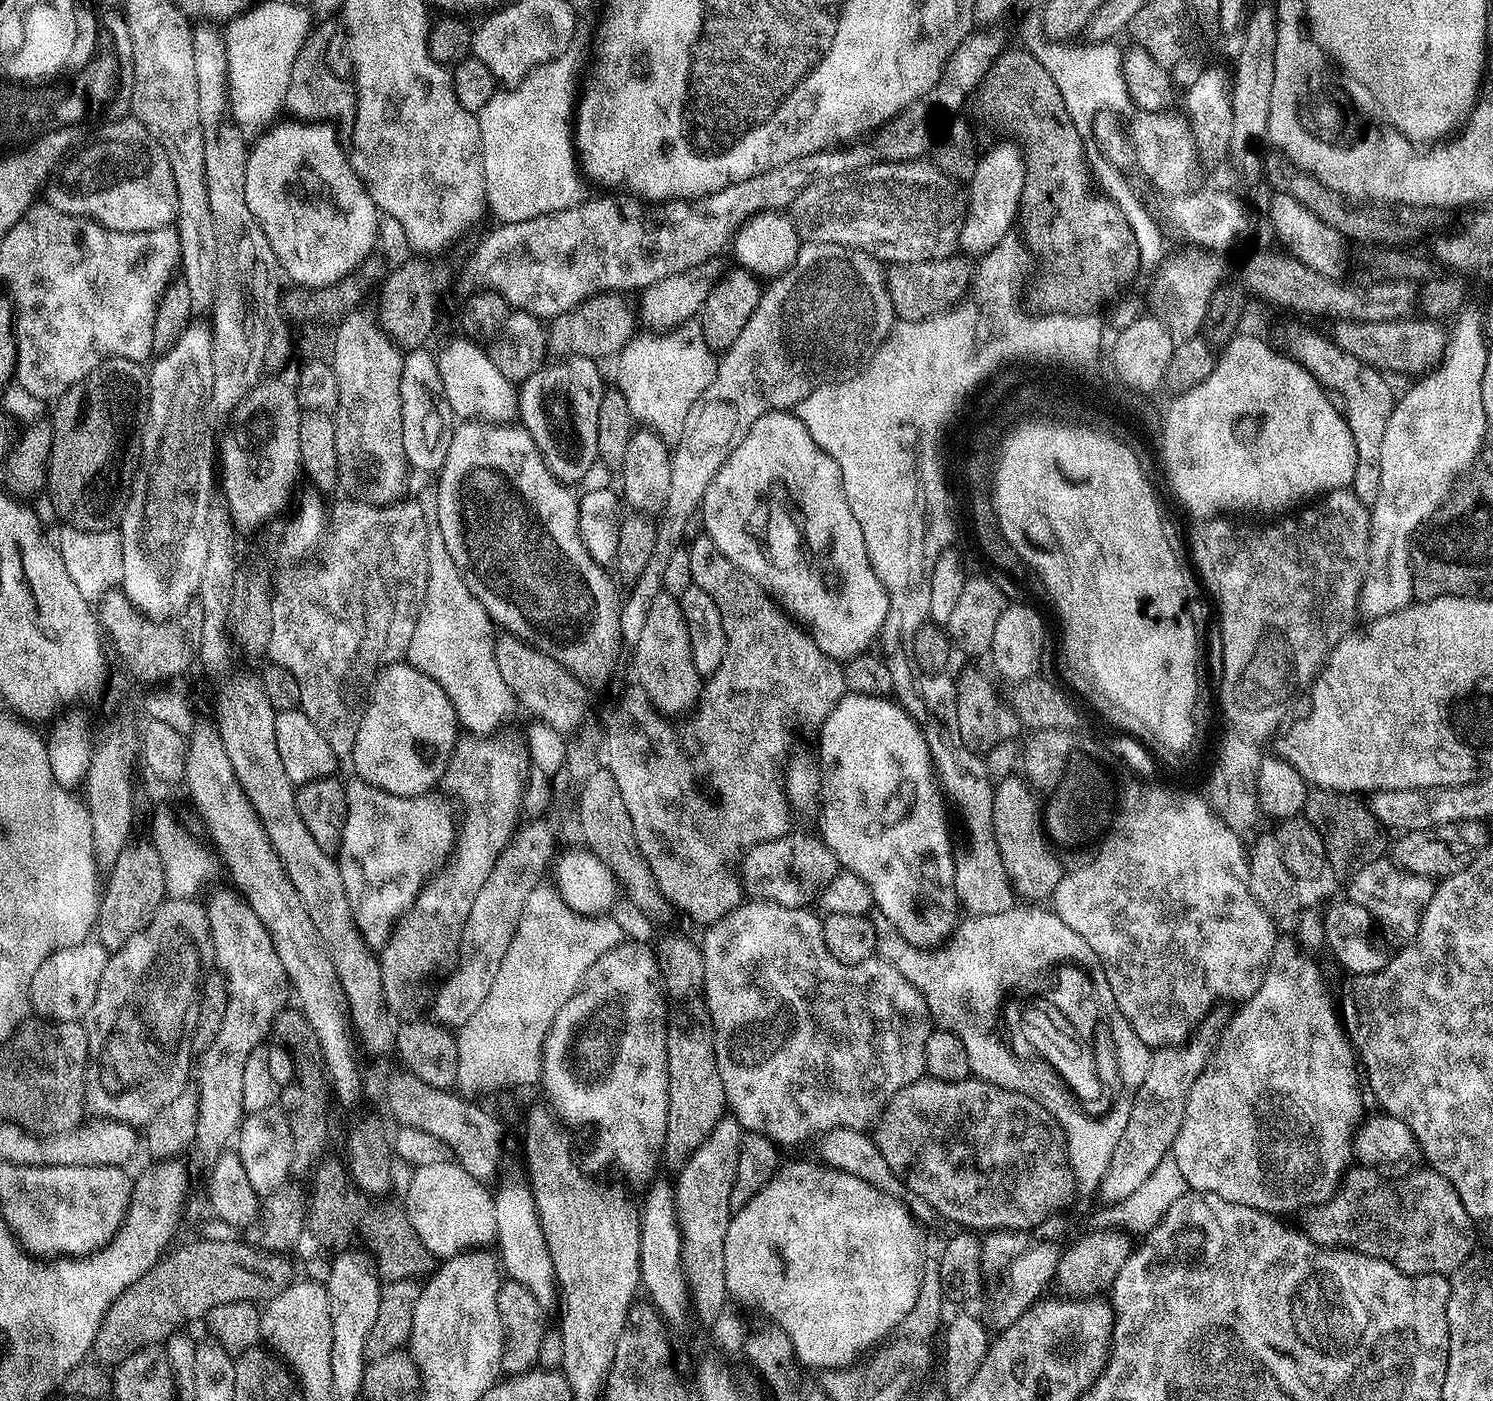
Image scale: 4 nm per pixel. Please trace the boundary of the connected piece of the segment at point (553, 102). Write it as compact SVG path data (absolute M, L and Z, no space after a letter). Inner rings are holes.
M567 50L555 59L537 65L516 87L498 90L482 106L476 121L480 127L482 146L482 170L487 211L492 212L501 224L526 222L542 214L566 210L585 199L586 192L580 185L582 173L578 167L578 157L574 147L574 105L578 100L578 80L580 56L575 50Z

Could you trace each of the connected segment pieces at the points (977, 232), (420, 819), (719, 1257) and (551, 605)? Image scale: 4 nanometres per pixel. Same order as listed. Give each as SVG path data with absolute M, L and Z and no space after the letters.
M1004 143L1008 144L1000 144L981 155L976 173L970 181L972 189L966 192L964 225L958 244L961 249L965 248L963 251L969 257L973 256L972 258L979 258L994 246L998 246L998 242L1002 242L1002 238L1013 231L1018 220L1024 189L1024 157L1015 143Z
M356 778L353 781L353 784L347 785L348 817L340 839L340 868L348 868L348 864L352 864L352 868L360 868L360 864L364 864L364 868L372 868L372 872L376 872L376 868L388 868L388 876L392 876L392 880L400 880L400 856L420 856L420 860L412 860L412 864L408 864L408 872L427 877L430 861L443 861L451 853L454 847L454 820L452 824L447 806L442 801L435 800L435 795L395 796L381 788L370 786L365 780Z
M736 1119L720 1120L706 1142L683 1161L681 1168L684 1169L674 1180L676 1221L680 1224L682 1262L688 1290L702 1290L702 1284L710 1278L712 1290L716 1290L716 1309L718 1304L727 1305L730 1300L726 1290L726 1230L734 1211L730 1194L738 1170L741 1139L742 1129Z
M460 422L452 429L452 437L450 438L450 450L446 450L446 462L440 468L438 479L435 481L434 488L442 488L442 502L448 502L448 494L450 496L462 496L464 500L464 508L466 508L466 516L470 520L472 532L470 534L470 550L472 550L472 558L476 562L476 568L480 570L480 574L498 590L506 592L510 598L514 598L518 602L518 606L526 612L526 616L530 616L538 626L542 626L544 634L548 634L552 640L532 640L528 645L537 648L542 654L546 654L550 658L554 658L554 662L558 662L570 674L574 674L574 678L578 678L580 683L589 689L604 688L612 680L612 675L616 672L616 667L620 664L620 648L622 649L622 635L620 633L620 605L622 603L621 593L616 593L617 581L608 577L609 569L605 565L596 561L592 555L586 550L586 546L580 537L580 527L578 526L578 510L580 509L580 501L577 493L569 485L564 484L559 478L548 468L548 464L544 461L544 456L537 448L534 438L523 426L513 426L511 423L483 423L483 422Z

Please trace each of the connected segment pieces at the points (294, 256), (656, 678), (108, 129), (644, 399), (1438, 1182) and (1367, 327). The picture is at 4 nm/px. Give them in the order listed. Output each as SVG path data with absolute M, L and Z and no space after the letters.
M276 122L271 125L259 137L260 140L251 145L248 161L246 162L246 206L250 206L250 214L254 214L254 218L258 222L258 226L262 226L262 230L266 234L266 238L270 242L270 246L274 250L274 254L278 258L283 275L292 279L291 283L296 286L306 288L321 288L322 286L330 286L334 282L338 282L342 278L346 278L346 274L350 274L359 264L363 262L367 256L373 255L376 248L376 231L378 230L378 222L380 216L375 202L370 198L370 194L364 188L364 183L358 178L358 174L352 169L352 161L349 153L342 145L336 141L337 129L328 122L288 122L292 124L280 124Z
M661 590L658 598L654 598L650 611L646 613L642 635L631 652L632 668L636 671L635 683L648 695L657 712L668 718L677 718L683 712L688 714L695 709L700 702L702 677L695 668L690 630L677 597Z
M120 118L101 123L87 137L89 140L77 150L76 156L69 155L59 161L46 185L46 202L66 214L86 216L89 220L98 221L103 228L119 232L149 232L169 227L175 221L178 206L170 158L166 158L166 150L158 146L158 142L146 130L146 126L142 126L142 122L134 118L116 119Z
M691 319L679 327L665 333L643 333L630 340L623 348L621 355L613 359L614 370L603 371L603 379L616 387L626 398L633 419L637 423L644 423L651 431L656 432L665 444L675 446L682 438L683 423L701 392L706 390L713 381L716 373L717 359L712 350L706 346L705 336L702 334L701 324L697 319Z
M1356 1167L1345 1175L1332 1199L1307 1209L1302 1232L1315 1244L1364 1252L1390 1262L1407 1276L1451 1274L1472 1255L1477 1247L1477 1225L1466 1214L1458 1190L1442 1174L1423 1170L1397 1180L1376 1180L1375 1167Z
M1401 318L1386 322L1370 322L1369 324L1354 320L1342 320L1335 326L1334 339L1336 345L1354 358L1364 360L1372 368L1378 368L1385 374L1391 372L1416 372L1427 374L1440 364L1449 347L1449 333L1444 333L1443 323L1427 318Z

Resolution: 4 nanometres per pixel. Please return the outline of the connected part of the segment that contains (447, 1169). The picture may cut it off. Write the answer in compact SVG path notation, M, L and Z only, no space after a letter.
M451 1160L437 1162L433 1165L417 1167L408 1180L408 1193L404 1196L402 1208L407 1212L414 1230L422 1238L424 1248L436 1257L447 1258L457 1256L459 1252L480 1250L496 1237L496 1202L491 1191L484 1189L485 1185L475 1180L458 1162Z

